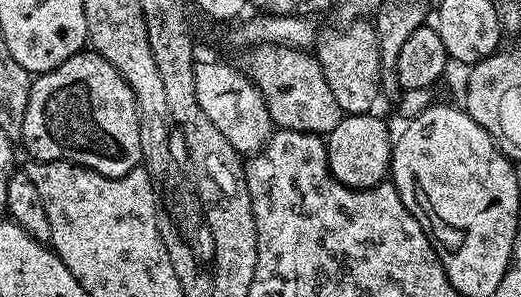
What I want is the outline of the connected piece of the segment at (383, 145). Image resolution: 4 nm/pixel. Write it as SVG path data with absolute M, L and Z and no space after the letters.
M376 113L368 114L345 114L340 124L327 135L329 148L329 167L344 186L350 186L352 190L366 190L372 186L380 186L386 181L390 173L389 162L393 159L394 139L389 138L389 126L381 118L376 118Z

